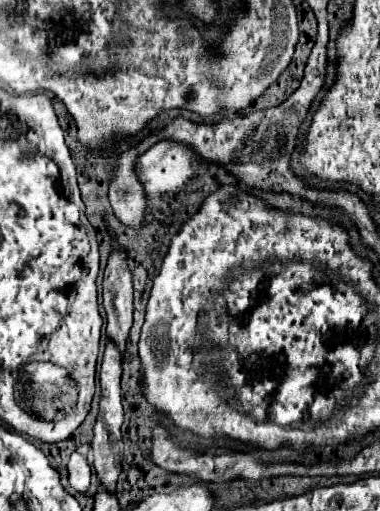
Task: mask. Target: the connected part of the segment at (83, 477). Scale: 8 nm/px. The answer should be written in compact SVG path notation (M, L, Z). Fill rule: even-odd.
M77 451L71 455L69 459L69 483L75 491L79 493L85 493L89 489L89 479L91 479L91 467L87 463L87 457L79 455Z

